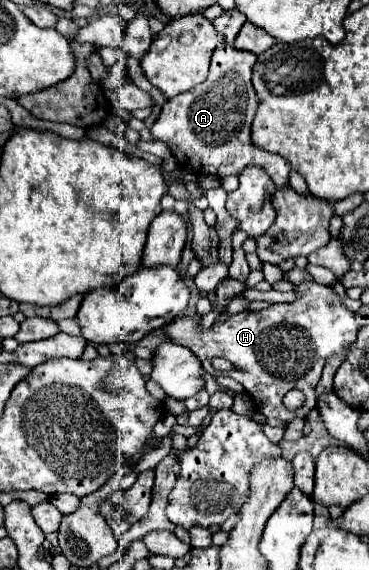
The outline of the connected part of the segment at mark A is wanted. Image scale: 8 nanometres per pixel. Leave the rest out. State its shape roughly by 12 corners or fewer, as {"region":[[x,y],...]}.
{"region":[[221,45],[209,77],[151,127],[181,169],[217,179],[291,167],[251,145],[257,57]]}

